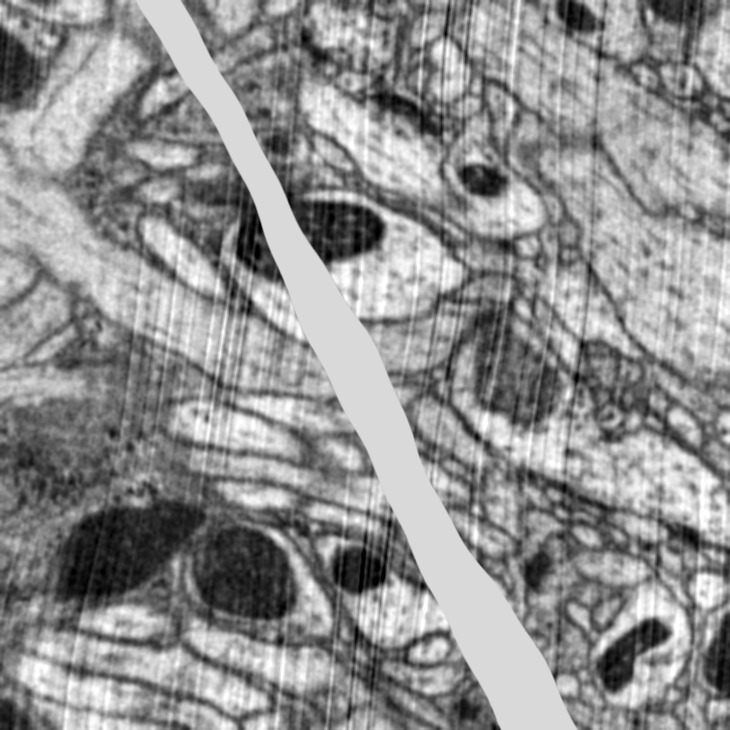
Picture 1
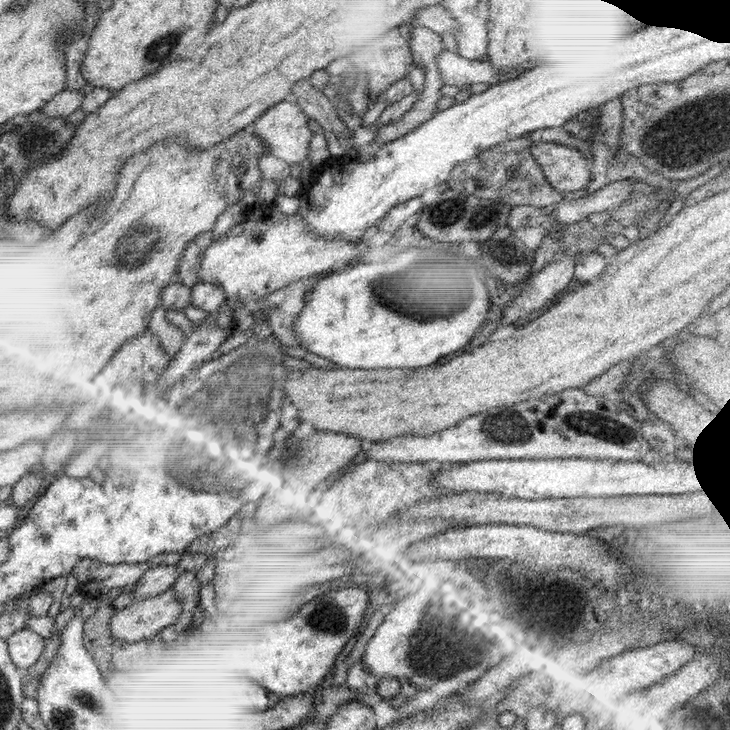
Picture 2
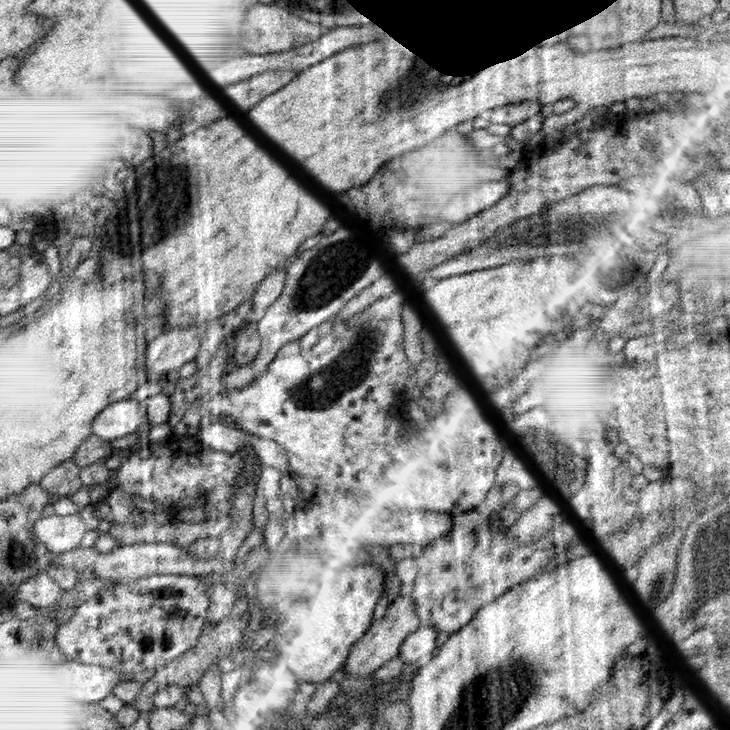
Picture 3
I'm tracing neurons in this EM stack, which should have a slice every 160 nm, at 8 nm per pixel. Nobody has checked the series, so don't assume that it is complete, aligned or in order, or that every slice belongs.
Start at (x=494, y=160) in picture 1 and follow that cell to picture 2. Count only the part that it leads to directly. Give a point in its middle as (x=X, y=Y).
(x=270, y=251)

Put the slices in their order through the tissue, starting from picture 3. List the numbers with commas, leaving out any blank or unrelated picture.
3, 2, 1

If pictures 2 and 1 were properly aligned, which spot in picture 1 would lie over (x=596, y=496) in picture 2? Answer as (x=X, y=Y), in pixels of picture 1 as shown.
(x=83, y=434)

